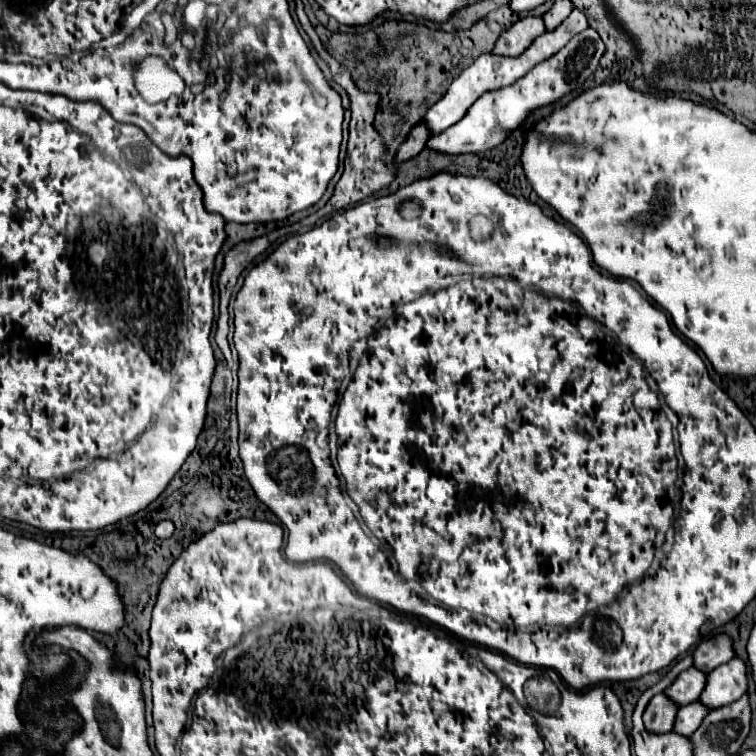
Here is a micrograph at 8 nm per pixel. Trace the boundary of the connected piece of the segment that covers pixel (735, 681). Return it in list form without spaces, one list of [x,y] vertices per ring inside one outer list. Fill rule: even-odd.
[[[735,656],[707,674],[707,686],[701,694],[701,702],[709,708],[719,708],[739,700],[747,692],[747,676],[747,662]]]

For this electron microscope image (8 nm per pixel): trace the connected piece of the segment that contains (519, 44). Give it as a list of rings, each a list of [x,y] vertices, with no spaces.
[[[527,16],[517,20],[503,36],[499,36],[493,54],[501,56],[519,56],[539,34],[545,32],[545,24],[541,16]]]

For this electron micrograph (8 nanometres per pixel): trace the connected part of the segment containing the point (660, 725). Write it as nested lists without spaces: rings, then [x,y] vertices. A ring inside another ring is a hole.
[[[661,692],[659,696],[651,698],[649,706],[643,712],[645,728],[655,734],[669,732],[675,726],[677,712],[679,712],[679,708],[675,708],[675,704],[671,704],[671,700],[667,700],[667,694]]]

